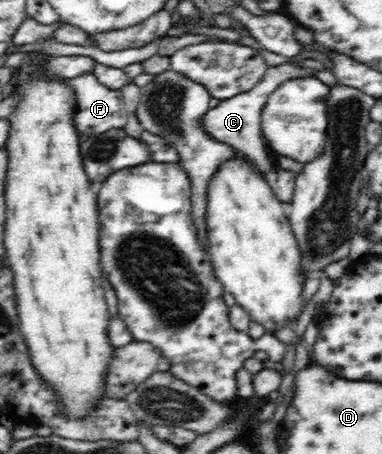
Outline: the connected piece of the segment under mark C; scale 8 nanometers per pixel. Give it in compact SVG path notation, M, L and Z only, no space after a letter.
M290 61L279 67L269 67L265 73L262 81L257 83L250 91L235 95L230 99L221 100L220 104L214 108L209 109L208 113L203 117L203 124L205 132L211 138L229 144L239 154L243 154L251 159L251 163L255 164L257 170L264 175L273 177L276 166L271 163L269 158L269 149L267 143L263 141L261 130L261 113L268 96L285 81L291 79L299 79L301 77L313 77L311 70L305 67L298 66L297 61Z

